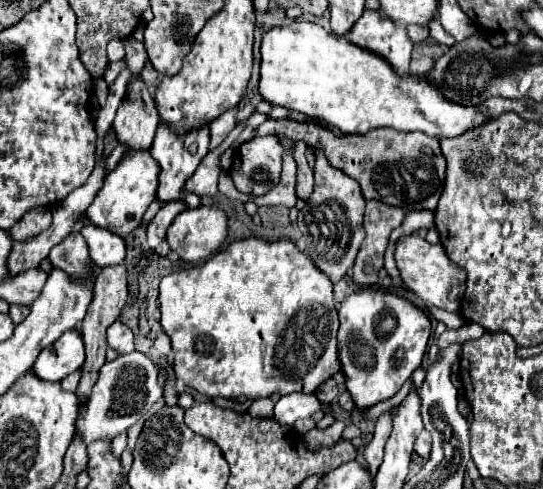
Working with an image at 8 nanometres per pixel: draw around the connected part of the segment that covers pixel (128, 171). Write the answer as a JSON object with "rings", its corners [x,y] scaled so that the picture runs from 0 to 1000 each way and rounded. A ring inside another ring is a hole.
{"rings":[[[230,313],[219,337],[193,362],[190,382],[179,391],[171,415],[160,423],[157,444],[186,468],[201,468],[215,481],[238,481],[249,464],[260,460],[267,427],[285,411],[289,391],[289,333],[267,313]]]}

